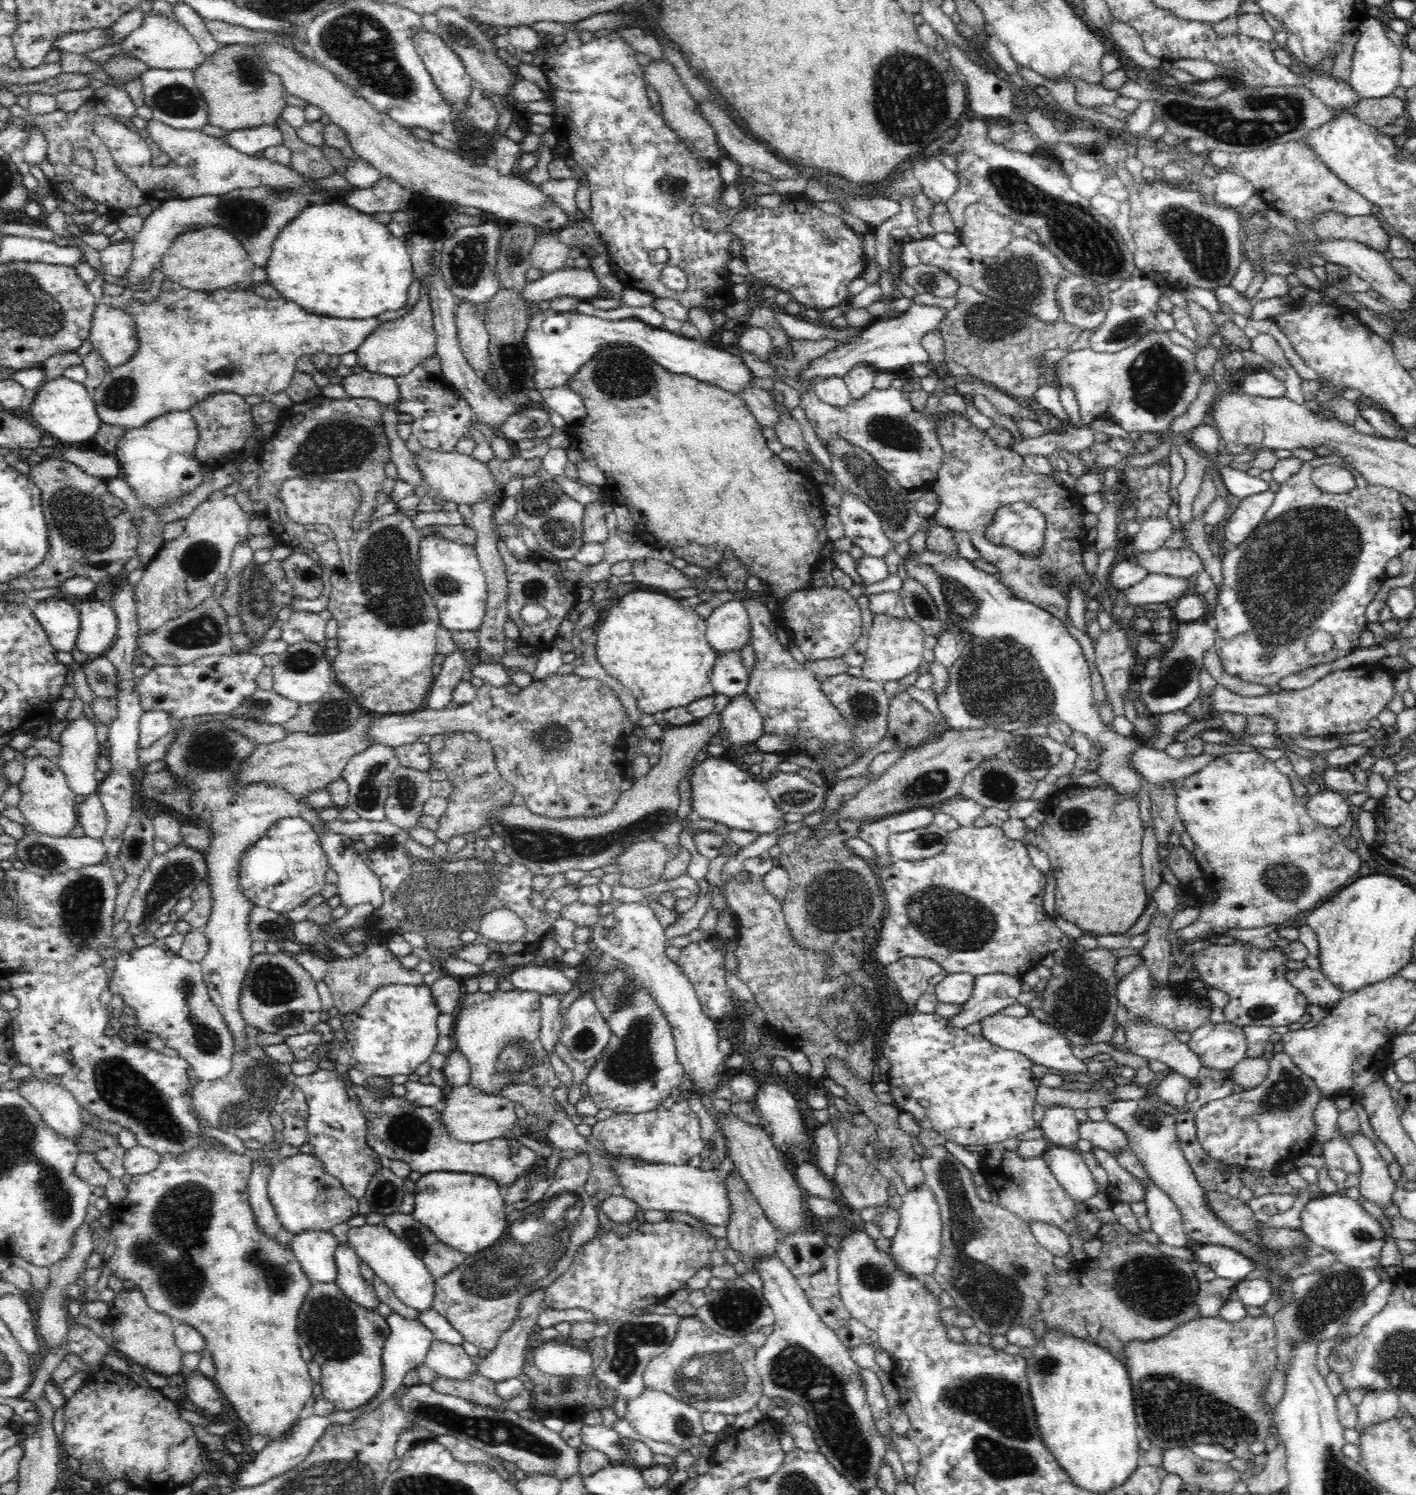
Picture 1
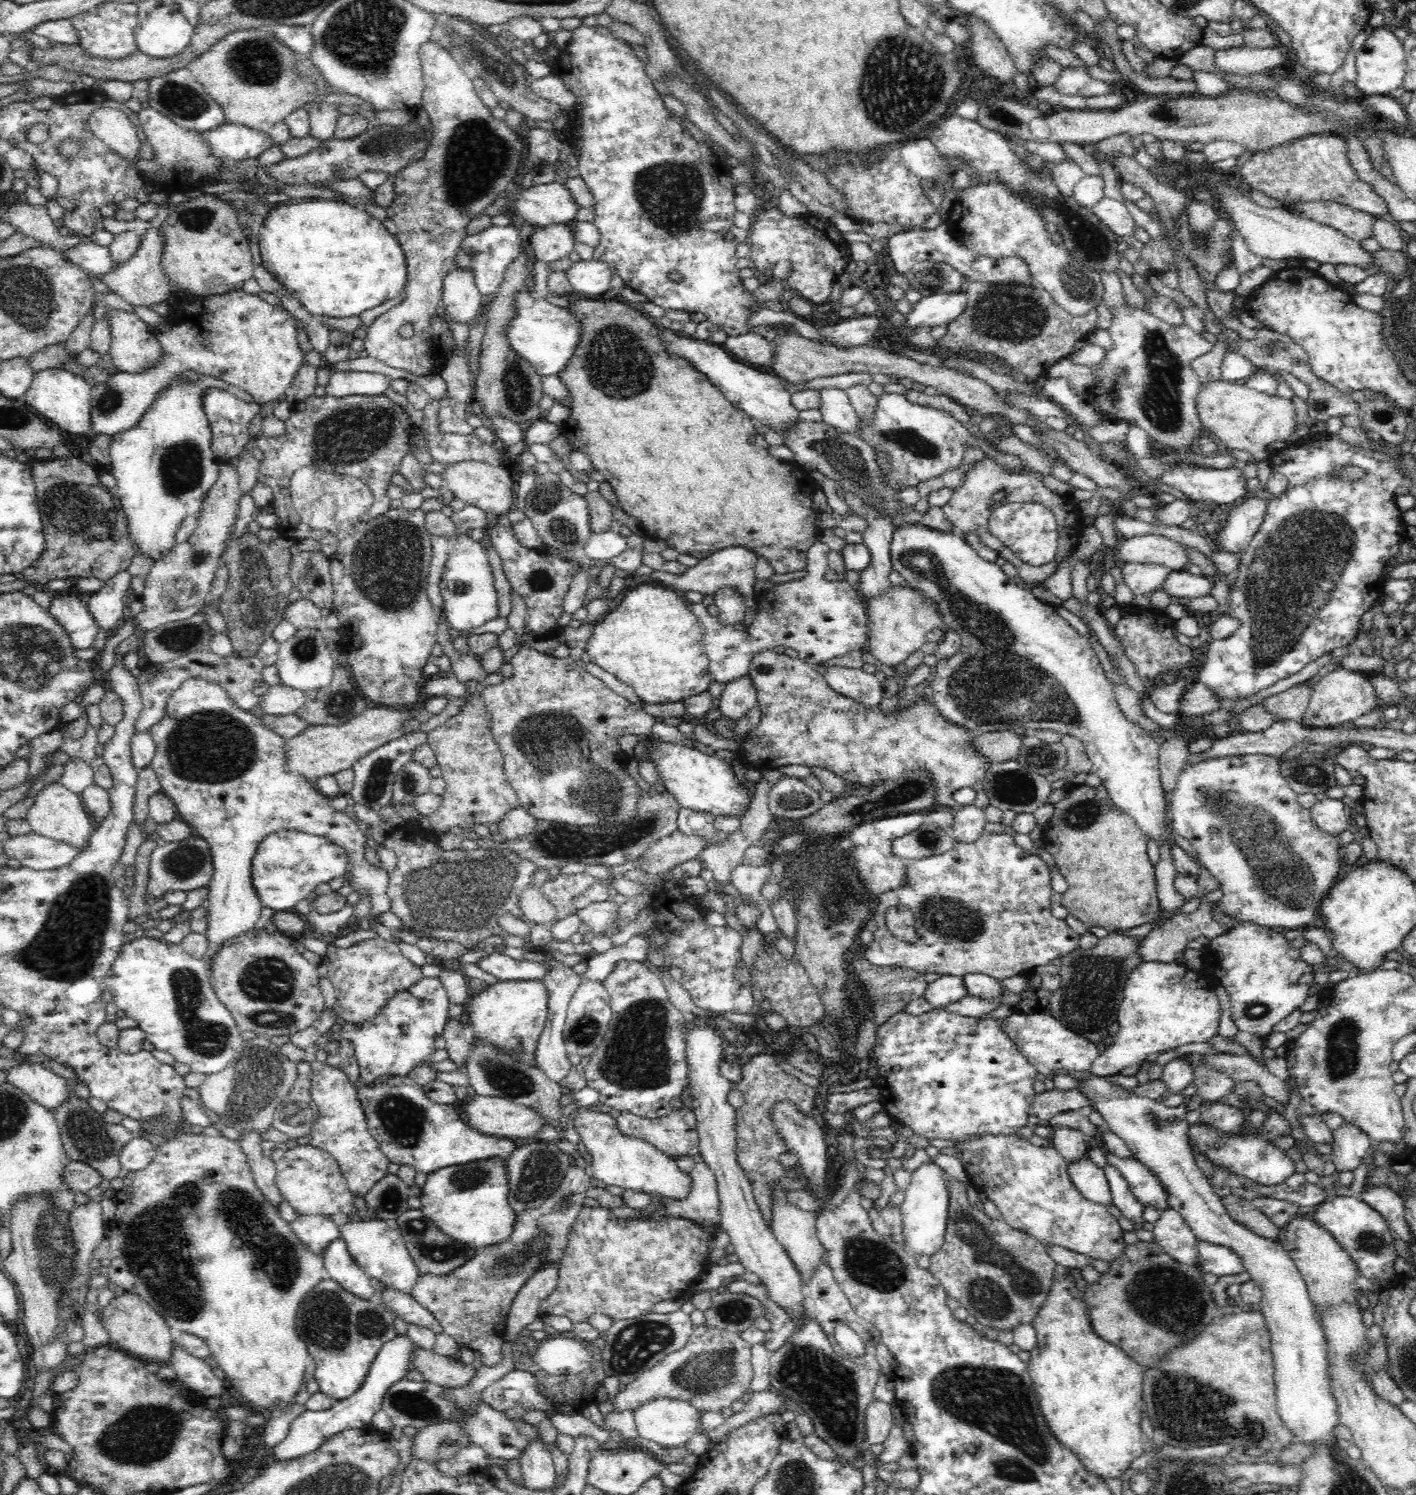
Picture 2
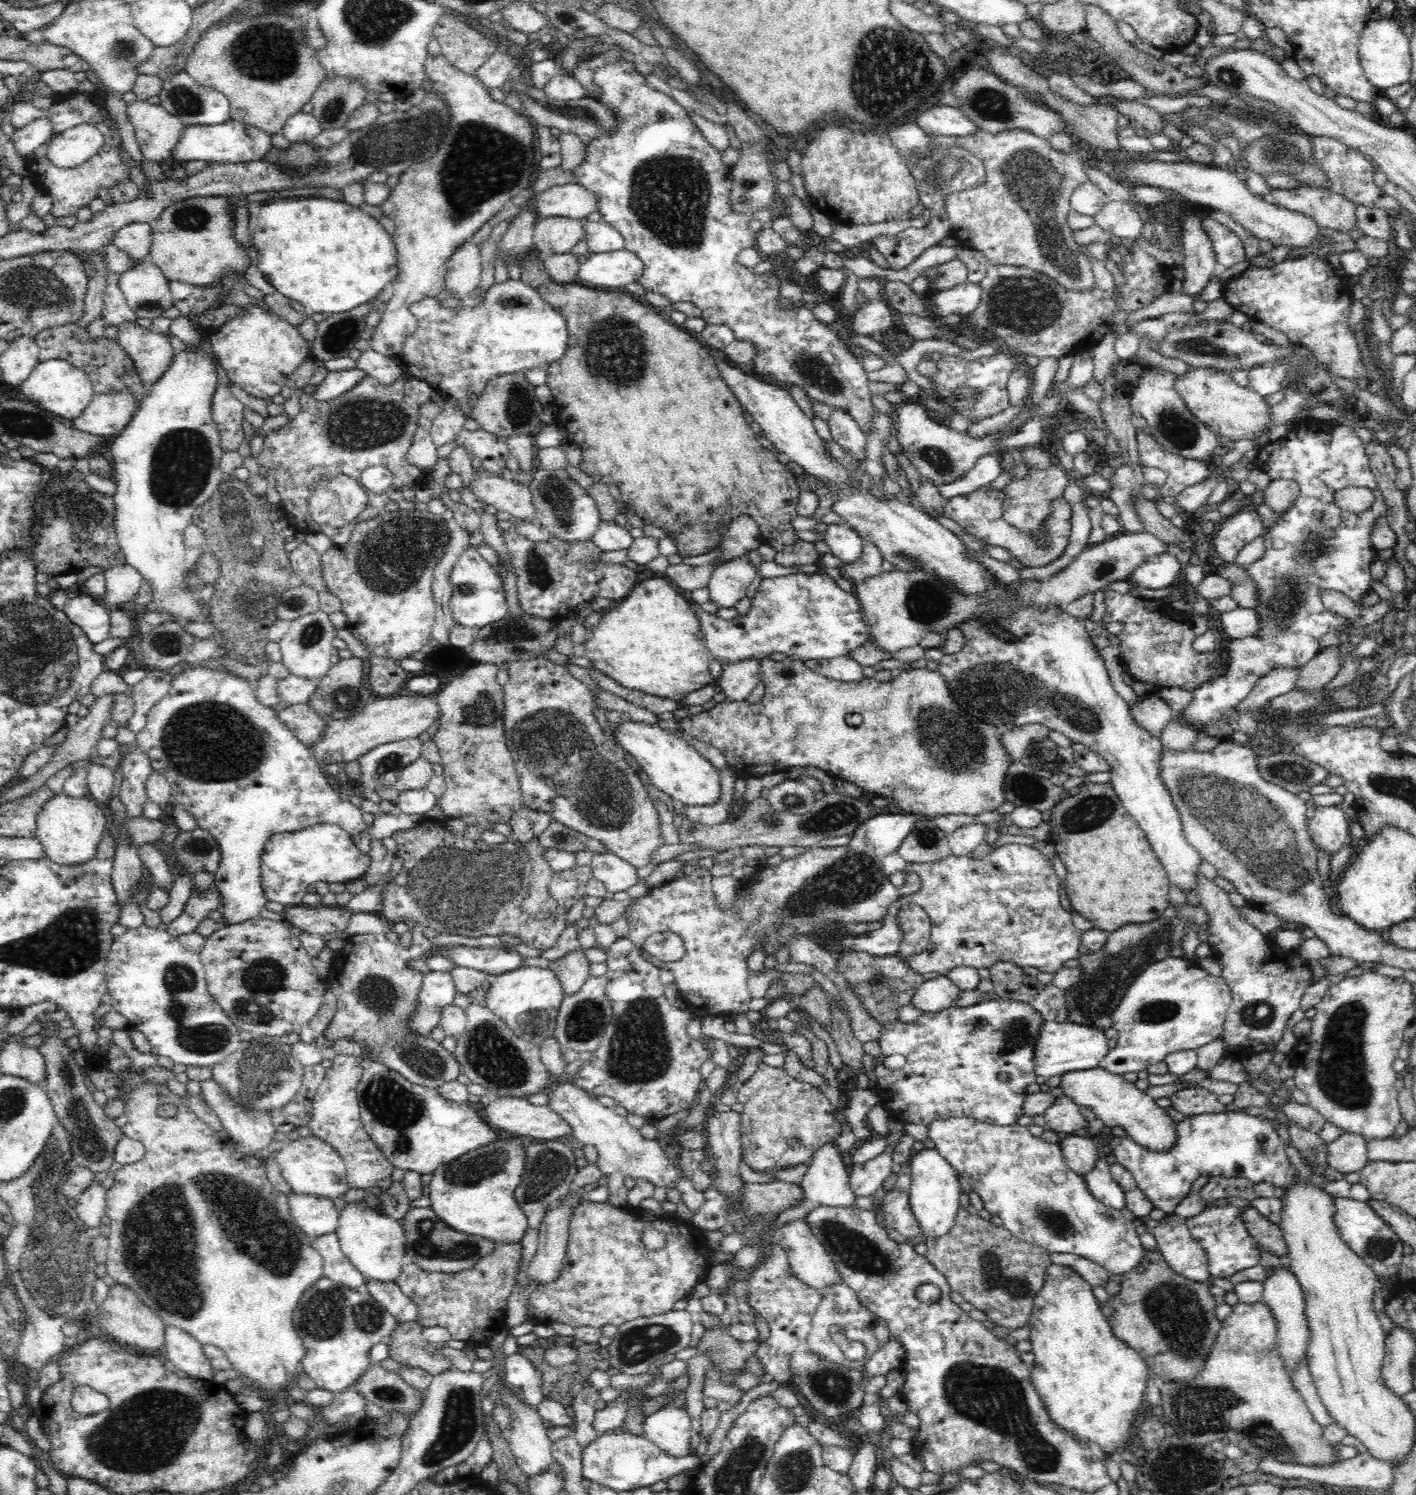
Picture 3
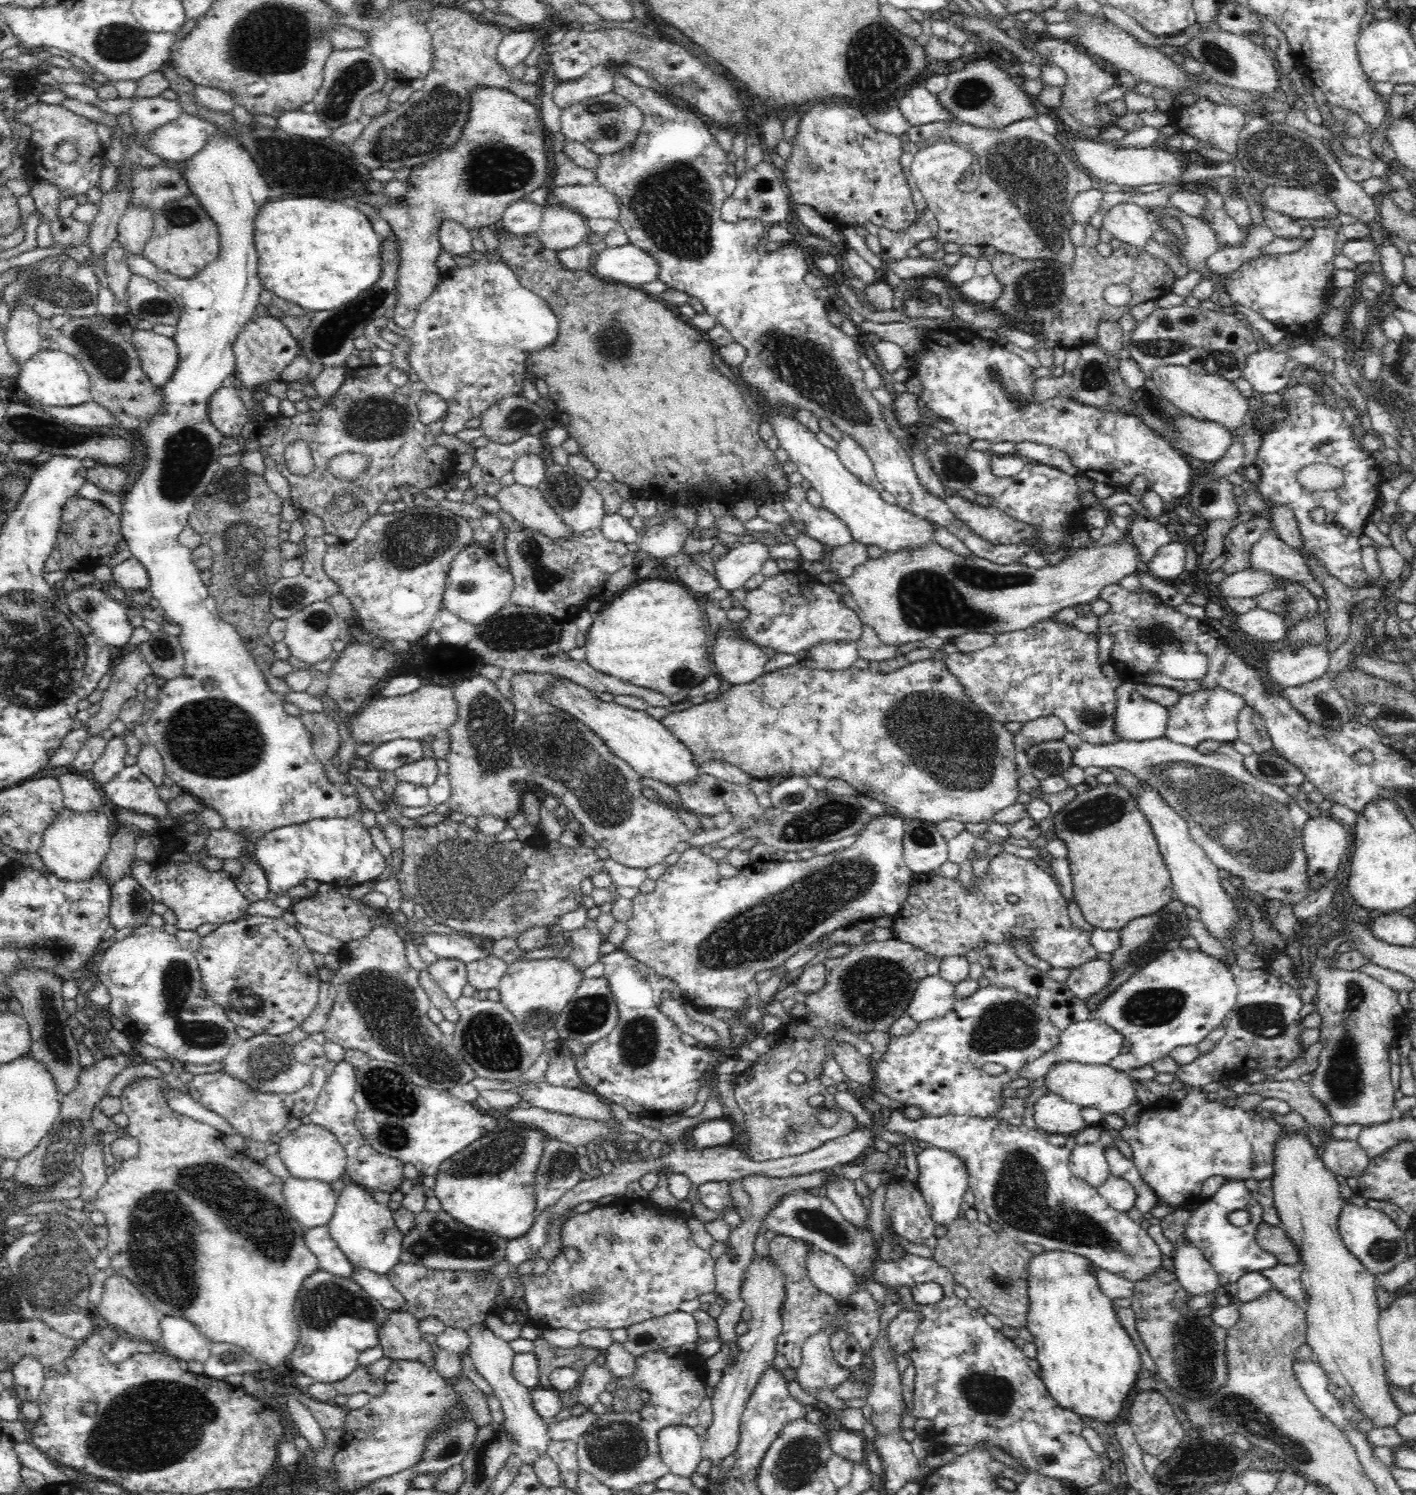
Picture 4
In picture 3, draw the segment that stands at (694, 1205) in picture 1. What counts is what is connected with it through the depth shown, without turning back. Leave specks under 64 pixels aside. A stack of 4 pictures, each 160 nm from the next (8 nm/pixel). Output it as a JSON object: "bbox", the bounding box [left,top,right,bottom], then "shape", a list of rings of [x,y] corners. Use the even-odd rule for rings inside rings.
{"bbox":[540,946,678,1207],"shape":[[[580,946],[576,952],[568,953],[565,957],[550,961],[549,967],[556,973],[566,996],[574,995],[589,977],[588,968],[591,962],[586,959],[586,950]],[[548,1036],[540,1042],[540,1058],[546,1070],[551,1072],[551,1080],[554,1084],[546,1091],[548,1094],[547,1106],[556,1114],[559,1114],[565,1121],[568,1121],[569,1128],[572,1128],[575,1138],[584,1145],[592,1145],[598,1150],[596,1166],[602,1175],[607,1176],[607,1187],[609,1196],[606,1200],[612,1206],[624,1207],[627,1202],[627,1188],[624,1185],[625,1177],[632,1177],[635,1180],[644,1178],[655,1187],[672,1187],[678,1179],[678,1172],[674,1162],[664,1151],[662,1141],[645,1140],[638,1129],[628,1123],[626,1117],[614,1113],[610,1107],[603,1106],[595,1096],[586,1093],[585,1090],[576,1086],[566,1075],[564,1068],[568,1063],[562,1061],[561,1044],[555,1036]]]}

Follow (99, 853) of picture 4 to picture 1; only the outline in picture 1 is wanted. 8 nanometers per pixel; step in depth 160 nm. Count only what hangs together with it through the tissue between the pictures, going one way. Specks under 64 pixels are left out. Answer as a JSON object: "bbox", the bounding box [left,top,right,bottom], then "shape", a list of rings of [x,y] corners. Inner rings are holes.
{"bbox":[17,755,79,837],"shape":[[[42,755],[27,757],[23,779],[18,782],[17,790],[20,792],[17,807],[36,832],[54,837],[68,837],[72,828],[79,822],[75,794],[68,786],[67,779],[55,759]]]}

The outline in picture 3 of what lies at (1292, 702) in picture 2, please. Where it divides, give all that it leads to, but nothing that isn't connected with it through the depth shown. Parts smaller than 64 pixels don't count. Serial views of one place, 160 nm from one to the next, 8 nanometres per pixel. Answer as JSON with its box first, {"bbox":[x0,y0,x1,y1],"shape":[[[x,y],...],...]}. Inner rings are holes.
{"bbox":[1296,645,1342,691],"shape":[[[1340,645],[1324,647],[1298,673],[1296,689],[1313,691],[1320,687],[1329,686],[1331,680],[1341,670],[1342,663]]]}

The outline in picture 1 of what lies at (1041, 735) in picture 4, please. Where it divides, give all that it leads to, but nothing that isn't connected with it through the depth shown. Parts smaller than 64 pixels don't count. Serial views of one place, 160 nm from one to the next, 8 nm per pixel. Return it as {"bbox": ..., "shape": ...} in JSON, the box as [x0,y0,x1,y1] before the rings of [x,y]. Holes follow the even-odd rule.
{"bbox":[838,728,1014,820],"shape":[[[999,728],[945,730],[938,739],[916,749],[904,752],[901,757],[878,778],[872,779],[844,806],[838,805],[840,817],[848,819],[877,820],[910,810],[913,807],[934,807],[942,800],[955,799],[961,793],[963,778],[980,762],[1001,757],[1014,740],[1014,735]]]}

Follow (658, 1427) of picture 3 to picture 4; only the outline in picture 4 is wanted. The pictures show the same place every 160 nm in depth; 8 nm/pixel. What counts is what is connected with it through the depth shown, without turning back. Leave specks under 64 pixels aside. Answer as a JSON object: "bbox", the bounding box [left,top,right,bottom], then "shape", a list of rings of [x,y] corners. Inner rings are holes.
{"bbox":[658,1424,702,1479],"shape":[[[670,1424],[658,1432],[659,1453],[663,1462],[671,1468],[670,1473],[682,1478],[690,1479],[700,1460],[702,1460],[702,1440],[696,1435],[692,1427],[687,1425]]]}

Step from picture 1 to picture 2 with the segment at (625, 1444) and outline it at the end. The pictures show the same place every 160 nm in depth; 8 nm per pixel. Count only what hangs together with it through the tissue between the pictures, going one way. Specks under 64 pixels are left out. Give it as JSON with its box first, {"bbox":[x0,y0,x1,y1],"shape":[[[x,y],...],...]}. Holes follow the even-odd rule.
{"bbox":[548,1409,610,1445],"shape":[[[555,1409],[549,1412],[548,1415],[558,1433],[562,1432],[573,1437],[578,1435],[592,1437],[592,1439],[600,1441],[602,1445],[605,1444],[606,1440],[610,1439],[610,1432],[606,1431],[605,1428],[596,1426],[588,1418],[585,1418],[581,1412],[566,1416],[566,1414],[561,1414]]]}

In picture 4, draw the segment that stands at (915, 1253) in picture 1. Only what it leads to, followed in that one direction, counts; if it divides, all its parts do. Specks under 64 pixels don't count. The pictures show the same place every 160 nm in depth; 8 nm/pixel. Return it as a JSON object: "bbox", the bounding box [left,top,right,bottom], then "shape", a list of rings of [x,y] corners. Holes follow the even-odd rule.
{"bbox":[916,1147,969,1226],"shape":[[[936,1147],[926,1148],[921,1154],[917,1155],[919,1166],[919,1180],[916,1183],[921,1200],[924,1200],[925,1208],[928,1209],[930,1220],[933,1224],[949,1226],[958,1218],[960,1204],[964,1198],[964,1193],[969,1189],[968,1169],[965,1168],[960,1157],[946,1153]]]}

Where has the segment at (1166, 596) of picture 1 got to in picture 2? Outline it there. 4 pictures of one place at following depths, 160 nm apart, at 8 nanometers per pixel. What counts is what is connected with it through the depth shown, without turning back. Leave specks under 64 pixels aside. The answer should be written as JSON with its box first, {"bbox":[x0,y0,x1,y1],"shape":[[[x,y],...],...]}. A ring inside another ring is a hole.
{"bbox":[1158,571,1212,598],"shape":[[[1172,571],[1166,577],[1164,584],[1158,590],[1164,590],[1170,596],[1180,598],[1196,598],[1210,595],[1212,592],[1212,578],[1207,575],[1194,575],[1188,571]]]}

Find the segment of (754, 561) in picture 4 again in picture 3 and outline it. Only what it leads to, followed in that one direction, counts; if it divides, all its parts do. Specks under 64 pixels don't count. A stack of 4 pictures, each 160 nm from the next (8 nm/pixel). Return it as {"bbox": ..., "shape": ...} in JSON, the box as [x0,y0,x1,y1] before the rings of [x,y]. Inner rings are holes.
{"bbox":[708,557,757,608],"shape":[[[738,557],[719,564],[711,574],[708,588],[712,602],[732,608],[744,596],[757,575],[756,567],[748,557]]]}

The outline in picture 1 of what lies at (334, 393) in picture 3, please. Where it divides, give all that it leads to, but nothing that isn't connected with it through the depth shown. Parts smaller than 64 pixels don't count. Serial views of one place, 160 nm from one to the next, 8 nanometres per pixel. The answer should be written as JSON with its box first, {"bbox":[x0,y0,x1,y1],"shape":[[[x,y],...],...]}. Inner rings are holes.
{"bbox":[339,370,400,407],"shape":[[[364,370],[358,374],[350,374],[339,384],[348,398],[368,398],[376,400],[383,407],[388,404],[397,404],[400,400],[400,388],[395,378],[378,376],[366,373]]]}

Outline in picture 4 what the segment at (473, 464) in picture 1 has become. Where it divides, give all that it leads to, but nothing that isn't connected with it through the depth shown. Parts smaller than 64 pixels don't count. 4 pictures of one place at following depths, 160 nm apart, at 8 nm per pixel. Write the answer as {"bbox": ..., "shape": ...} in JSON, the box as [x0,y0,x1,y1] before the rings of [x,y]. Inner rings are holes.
{"bbox":[496,483,576,539],"shape":[[[514,483],[496,494],[501,510],[512,515],[521,528],[528,528],[552,539],[573,539],[576,534],[566,527],[537,487]]]}

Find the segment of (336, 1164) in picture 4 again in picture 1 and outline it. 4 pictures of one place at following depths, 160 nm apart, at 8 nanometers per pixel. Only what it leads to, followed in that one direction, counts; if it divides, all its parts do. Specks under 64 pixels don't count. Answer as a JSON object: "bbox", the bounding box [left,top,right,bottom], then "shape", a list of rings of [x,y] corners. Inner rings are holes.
{"bbox":[268,1154,358,1236],"shape":[[[313,1154],[283,1157],[270,1172],[268,1196],[276,1218],[294,1236],[302,1232],[328,1232],[336,1224],[347,1222],[358,1214],[358,1199],[354,1198]]]}

